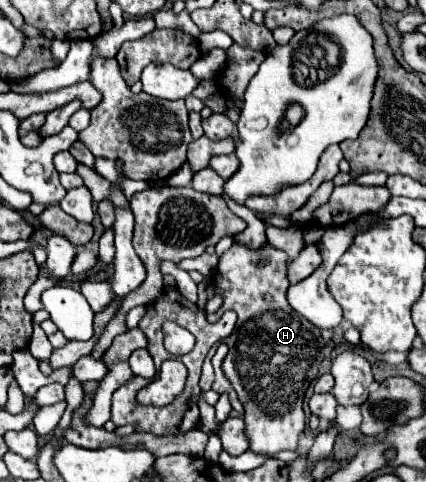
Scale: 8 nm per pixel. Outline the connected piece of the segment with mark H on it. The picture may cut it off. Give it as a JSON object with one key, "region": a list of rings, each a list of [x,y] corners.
{"region":[[[235,242],[221,254],[213,274],[217,294],[223,294],[225,304],[215,314],[207,314],[209,322],[217,322],[221,312],[237,312],[235,330],[225,340],[231,352],[223,362],[223,372],[245,408],[243,418],[251,450],[261,454],[297,450],[297,436],[305,428],[303,398],[309,384],[317,378],[317,362],[321,364],[325,358],[325,342],[319,328],[301,318],[285,298],[289,288],[287,262],[289,256],[271,244],[253,252],[245,244]]]}

